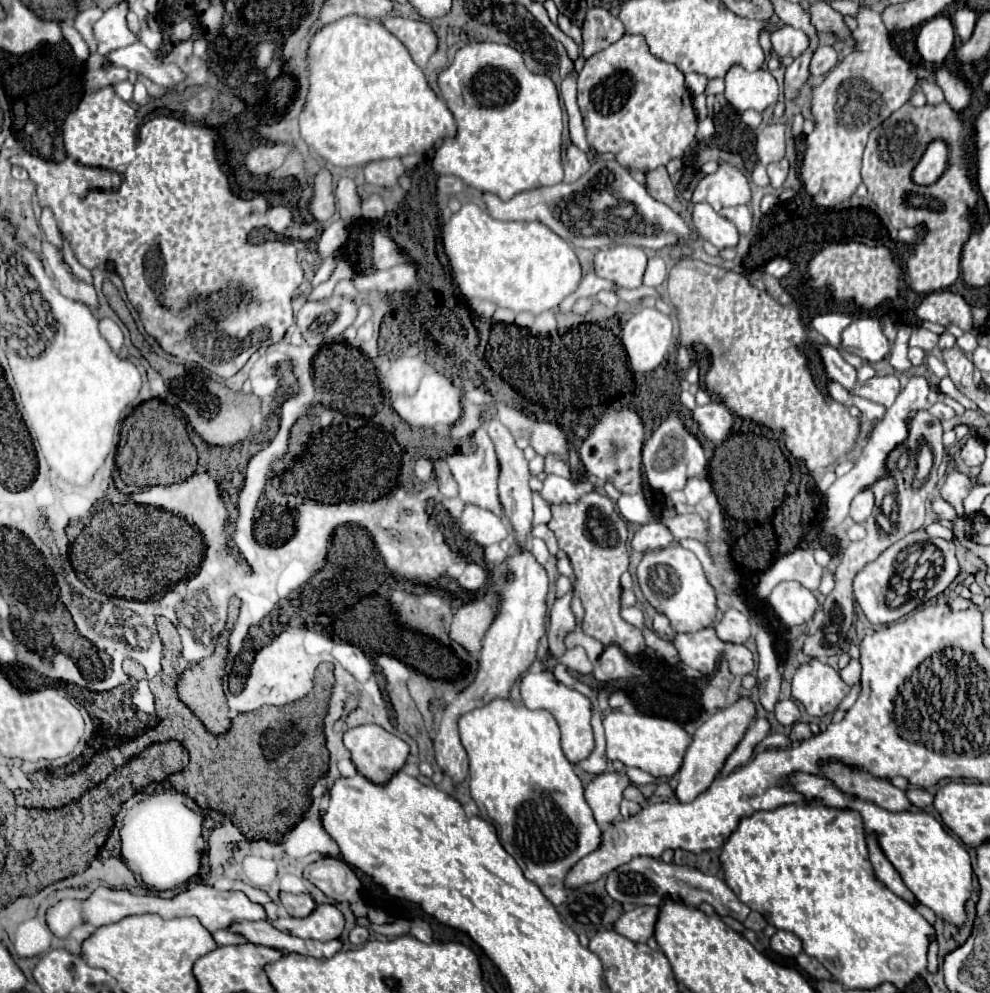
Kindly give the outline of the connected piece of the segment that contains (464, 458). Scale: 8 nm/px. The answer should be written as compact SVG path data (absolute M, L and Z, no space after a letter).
M484 433L484 443L478 445L472 453L468 455L448 455L446 457L446 463L458 483L458 497L464 501L464 503L472 503L472 505L478 505L478 507L486 507L490 509L492 513L496 515L502 515L502 505L500 505L500 499L498 499L498 460L495 453L494 445L490 441L486 441L488 435Z

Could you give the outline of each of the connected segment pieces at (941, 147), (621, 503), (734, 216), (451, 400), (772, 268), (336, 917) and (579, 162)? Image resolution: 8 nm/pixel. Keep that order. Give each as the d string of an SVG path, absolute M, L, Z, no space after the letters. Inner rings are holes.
M932 141L928 149L922 155L922 161L914 167L912 179L918 185L932 185L948 167L948 145L944 141ZM936 145L938 145L938 157L936 157Z
M642 493L638 495L620 495L620 499L616 501L616 509L620 513L620 517L628 523L636 523L636 525L646 525L654 521L654 513L646 503L646 497Z
M746 205L728 207L728 209L720 211L720 215L726 217L728 221L732 221L736 225L736 229L740 231L740 235L746 235L752 227L752 213L750 213L750 207L746 207Z
M432 371L424 375L416 395L394 397L392 407L412 427L452 425L462 413L460 397L460 389L448 377Z
M774 257L774 259L766 265L766 273L772 275L772 277L776 277L776 279L782 279L784 275L788 275L790 269L792 269L792 263L790 263L788 259L784 259L784 257Z
M318 905L312 915L304 919L284 917L272 921L274 927L278 927L284 933L302 937L302 939L318 939L318 941L332 941L342 935L344 929L344 917L334 905Z
M570 145L566 159L564 159L564 171L566 171L564 181L572 183L572 181L580 179L588 169L590 169L590 161L588 161L586 153L580 151L576 145Z

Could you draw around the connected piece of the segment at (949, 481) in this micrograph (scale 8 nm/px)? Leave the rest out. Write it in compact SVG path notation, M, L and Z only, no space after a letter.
M958 469L950 471L946 477L946 483L940 487L940 495L958 511L962 513L962 501L966 493L972 489L972 479L960 473Z

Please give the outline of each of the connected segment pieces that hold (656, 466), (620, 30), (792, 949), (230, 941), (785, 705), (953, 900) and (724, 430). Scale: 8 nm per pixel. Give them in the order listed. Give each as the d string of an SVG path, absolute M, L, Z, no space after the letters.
M672 413L666 421L660 423L660 427L644 443L642 465L644 465L646 481L652 489L656 489L660 493L672 493L672 491L684 489L688 479L706 476L708 460L704 455L700 441L694 435L690 435L686 431L684 423L680 421L680 417L676 413Z
M592 7L584 19L584 45L580 47L582 57L592 57L594 53L606 49L616 43L624 35L624 25L618 17L614 17L606 7Z
M776 931L772 937L770 937L770 947L784 955L784 957L796 957L802 953L802 943L796 935L788 933L788 931Z
M228 929L214 931L212 935L214 935L216 943L220 943L220 945L240 945L240 943L248 943L242 935L232 935L232 931L228 931Z
M780 701L776 705L774 715L776 715L776 721L780 725L784 725L784 727L792 727L794 723L800 721L800 711L798 711L798 707L796 707L794 701Z
M796 773L792 775L792 785L796 791L800 791L808 801L822 799L824 805L836 807L836 809L856 809L864 819L866 833L876 833L878 843L888 857L888 861L896 867L906 887L914 893L914 897L928 909L936 913L936 917L948 921L950 925L962 927L966 921L966 901L970 899L972 891L972 867L970 867L970 855L966 847L954 839L946 829L928 813L924 811L902 811L892 813L886 809L880 809L878 805L870 801L860 801L854 797L844 795L838 787L830 785L828 779L822 779L818 775L806 775Z
M712 401L704 407L692 409L692 419L698 423L700 433L708 441L712 441L714 445L720 445L726 439L728 431L732 429L734 415L726 409L722 401Z

